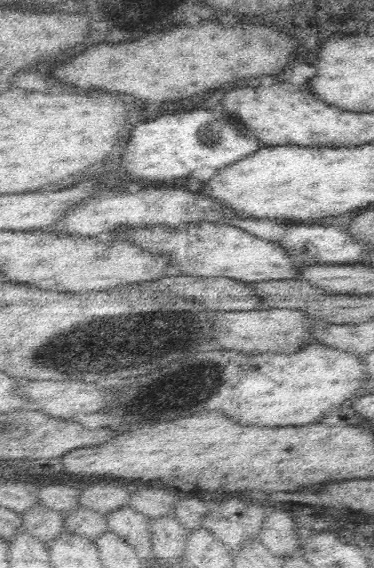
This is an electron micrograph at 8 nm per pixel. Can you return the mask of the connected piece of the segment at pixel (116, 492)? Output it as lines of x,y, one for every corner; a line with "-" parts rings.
112,480
91,483
80,490
79,501
83,506
103,515
115,511
130,500
131,493
124,484
113,483

